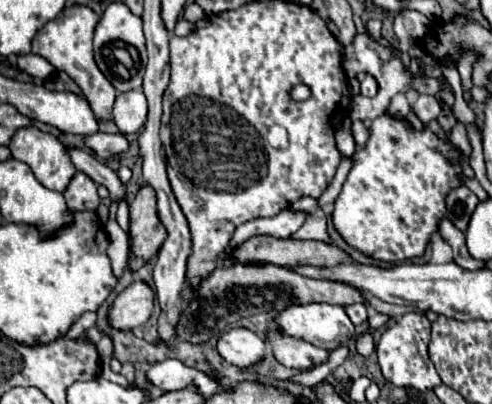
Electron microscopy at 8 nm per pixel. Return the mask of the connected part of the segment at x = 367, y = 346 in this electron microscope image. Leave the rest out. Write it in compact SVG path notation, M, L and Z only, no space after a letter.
M365 334L365 336L359 336L357 342L355 342L355 348L361 356L369 356L373 350L375 350L375 344L373 344L373 336L371 334Z

